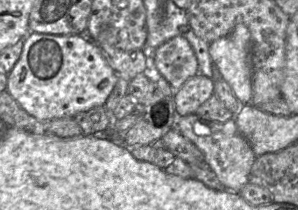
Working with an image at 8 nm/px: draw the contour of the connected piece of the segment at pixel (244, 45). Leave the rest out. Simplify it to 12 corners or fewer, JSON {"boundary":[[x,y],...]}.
{"boundary":[[237,24],[209,54],[237,99],[251,104],[251,33]]}

